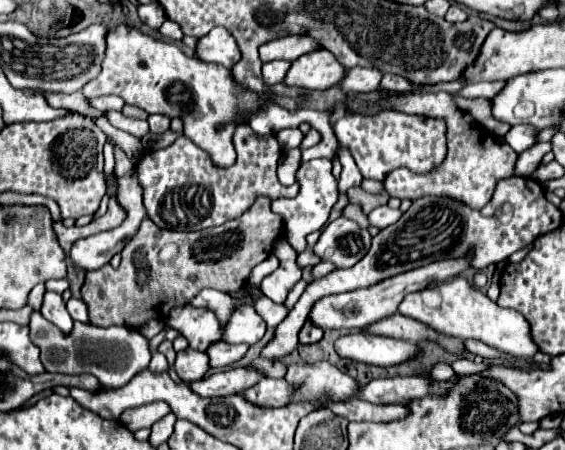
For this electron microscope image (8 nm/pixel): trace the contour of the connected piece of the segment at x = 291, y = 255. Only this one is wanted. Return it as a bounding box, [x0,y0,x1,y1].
[261,237,302,303]

